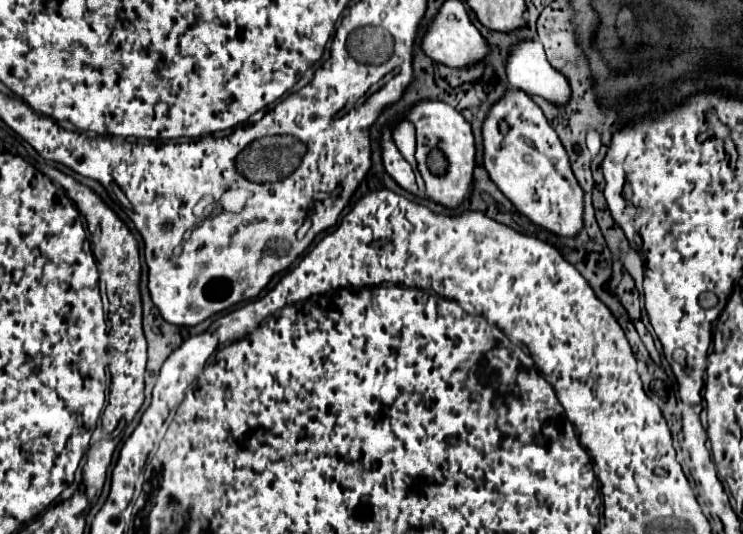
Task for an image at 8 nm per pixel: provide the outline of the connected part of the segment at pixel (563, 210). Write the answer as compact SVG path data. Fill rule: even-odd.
M508 87L482 123L484 167L498 189L536 225L564 237L582 229L582 189L574 179L566 149L542 109L522 89Z

